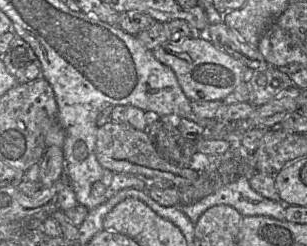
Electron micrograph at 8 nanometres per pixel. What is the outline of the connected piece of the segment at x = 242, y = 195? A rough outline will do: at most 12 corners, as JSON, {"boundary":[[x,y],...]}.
{"boundary":[[242,176],[192,205],[194,225],[206,210],[231,206],[243,217],[285,220],[286,206],[253,190]]}

